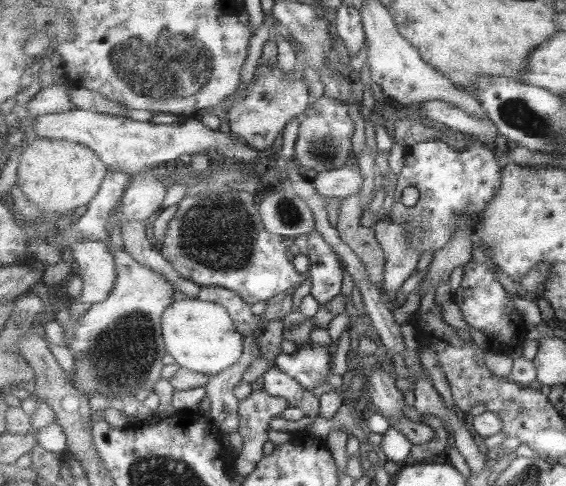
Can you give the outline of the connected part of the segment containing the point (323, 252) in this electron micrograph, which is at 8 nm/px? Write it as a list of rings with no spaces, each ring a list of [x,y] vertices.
[[[312,230],[310,234],[299,235],[295,244],[288,246],[288,252],[291,256],[301,253],[308,257],[311,266],[308,274],[313,281],[311,294],[320,304],[325,306],[342,293],[342,263],[322,233]]]

